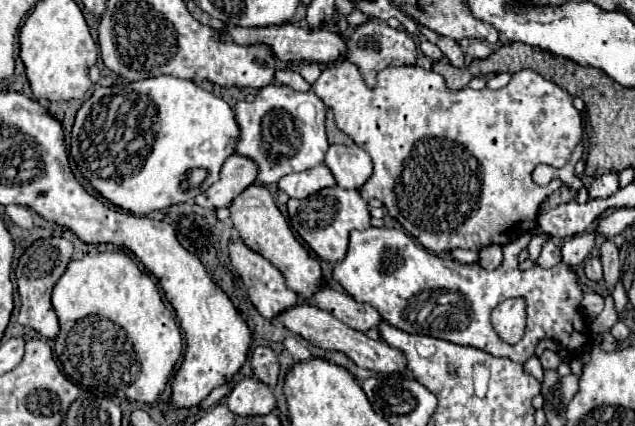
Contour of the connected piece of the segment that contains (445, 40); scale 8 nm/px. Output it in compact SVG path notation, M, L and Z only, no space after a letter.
M417 23L417 27L419 27L419 31L421 31L431 43L435 43L435 45L445 53L445 57L451 61L451 65L463 67L463 49L461 49L461 45L459 45L455 39L437 35L435 31L431 31L431 29L427 29L427 27L423 27L423 25L419 25L419 23Z

